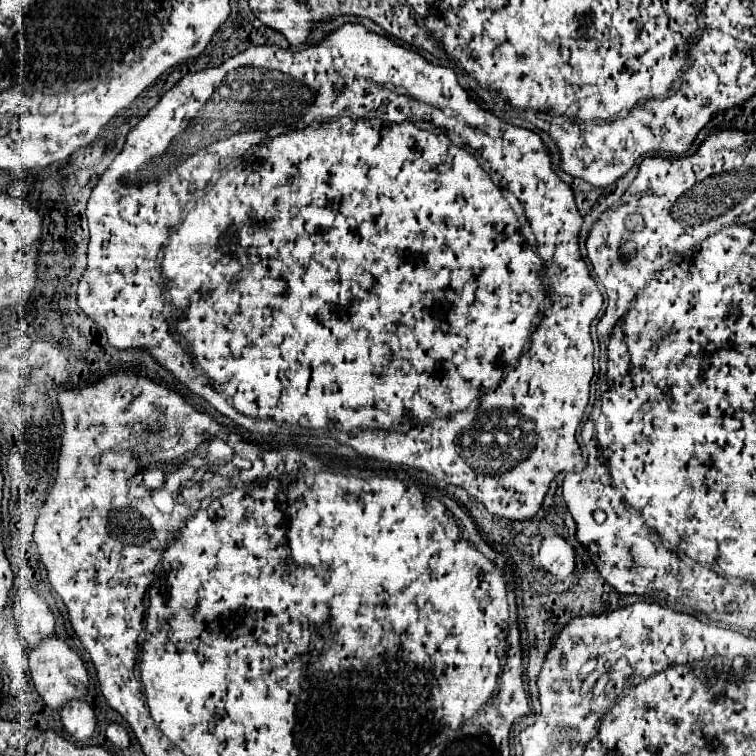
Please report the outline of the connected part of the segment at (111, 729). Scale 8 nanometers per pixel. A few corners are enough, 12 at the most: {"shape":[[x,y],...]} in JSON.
{"shape":[[109,725],[105,735],[121,749],[131,747],[127,727]]}

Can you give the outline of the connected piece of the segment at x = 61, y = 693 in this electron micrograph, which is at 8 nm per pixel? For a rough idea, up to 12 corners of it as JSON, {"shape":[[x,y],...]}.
{"shape":[[57,637],[29,653],[49,709],[87,695],[83,661]]}

